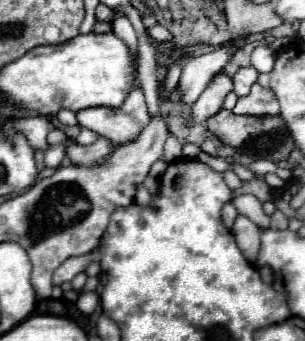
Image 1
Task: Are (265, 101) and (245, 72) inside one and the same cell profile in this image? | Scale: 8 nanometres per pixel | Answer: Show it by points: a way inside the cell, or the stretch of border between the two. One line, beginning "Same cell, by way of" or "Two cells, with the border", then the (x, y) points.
Two cells, with the border (239, 98), (243, 96), (248, 96), (250, 94), (251, 88), (258, 82)

